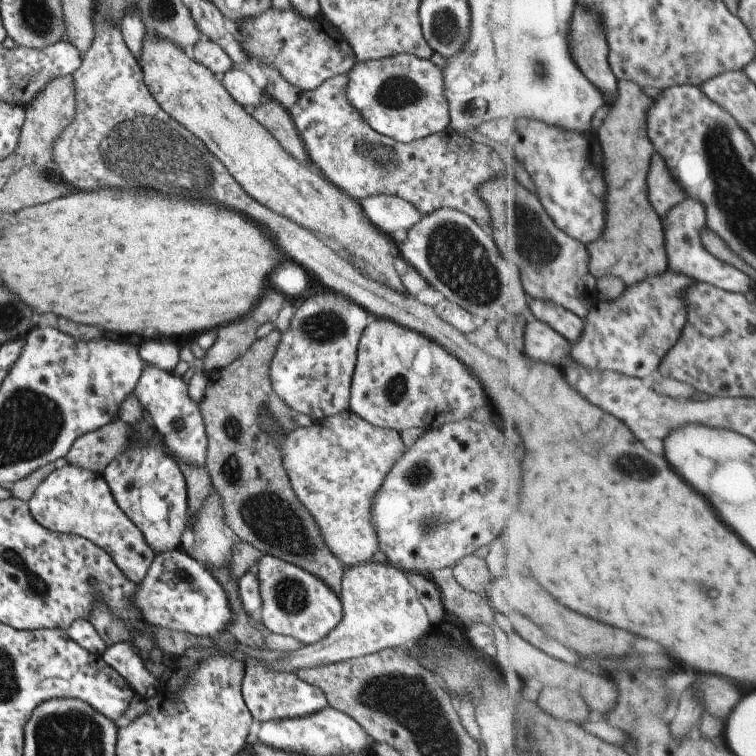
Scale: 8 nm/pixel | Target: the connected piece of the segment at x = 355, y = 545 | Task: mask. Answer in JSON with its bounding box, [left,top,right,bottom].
[278,411,405,568]

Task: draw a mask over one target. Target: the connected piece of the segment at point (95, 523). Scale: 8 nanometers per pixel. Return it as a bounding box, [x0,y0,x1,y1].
[25,464,155,583]

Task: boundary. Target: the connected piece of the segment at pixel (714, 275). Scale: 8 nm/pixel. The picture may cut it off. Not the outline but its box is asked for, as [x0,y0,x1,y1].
[661,199,754,293]

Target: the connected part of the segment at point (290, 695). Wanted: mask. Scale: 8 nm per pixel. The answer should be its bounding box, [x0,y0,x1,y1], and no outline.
[240,656,327,722]

